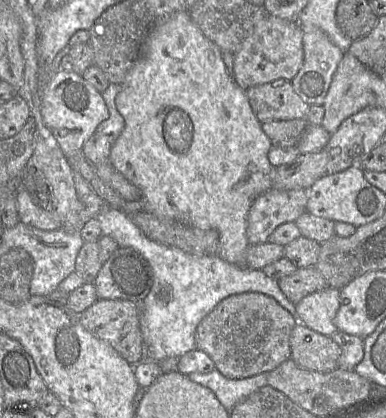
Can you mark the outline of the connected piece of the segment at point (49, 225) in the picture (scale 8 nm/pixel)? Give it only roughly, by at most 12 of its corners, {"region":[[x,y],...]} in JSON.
{"region":[[17,184],[19,221],[41,230],[61,228],[53,210],[38,206]]}

